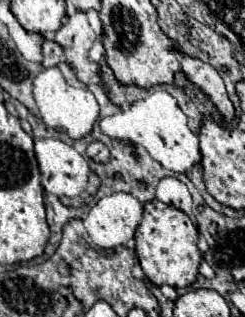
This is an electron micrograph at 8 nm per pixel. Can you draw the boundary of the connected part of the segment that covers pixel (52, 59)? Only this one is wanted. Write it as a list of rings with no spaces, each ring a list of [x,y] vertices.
[[[45,40],[43,42],[43,66],[45,68],[57,66],[61,56],[63,56],[63,48],[57,42],[53,42],[53,40]]]

